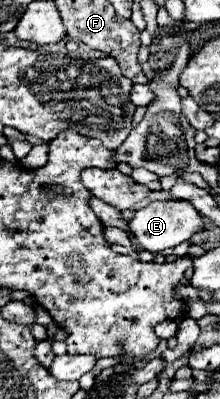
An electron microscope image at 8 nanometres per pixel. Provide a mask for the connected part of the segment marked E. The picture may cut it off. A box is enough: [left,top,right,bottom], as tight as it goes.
[128,200,204,254]

